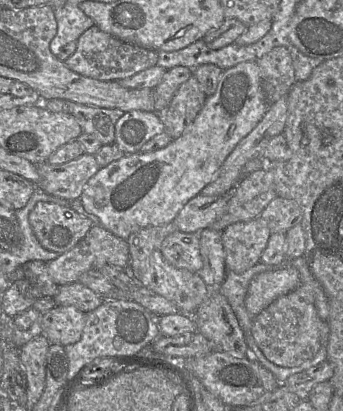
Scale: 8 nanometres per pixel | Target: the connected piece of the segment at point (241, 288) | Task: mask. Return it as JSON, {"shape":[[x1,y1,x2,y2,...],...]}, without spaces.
{"shape":[[258,262,243,273,227,272,223,283,219,286,220,293,226,297,236,318,239,318,243,328,244,338,251,349,258,347,251,333,254,316,245,307,245,297,252,278,272,266]]}

